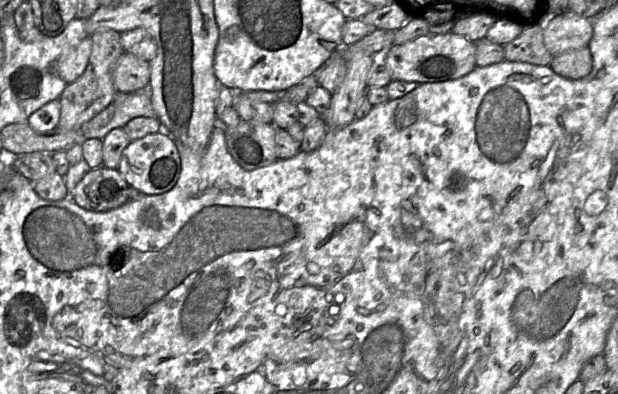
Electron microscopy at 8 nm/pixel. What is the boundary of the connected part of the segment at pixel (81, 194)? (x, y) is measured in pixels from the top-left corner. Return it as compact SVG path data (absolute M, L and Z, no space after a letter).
M101 166L90 169L69 196L81 208L106 212L129 201L128 187L117 168Z

